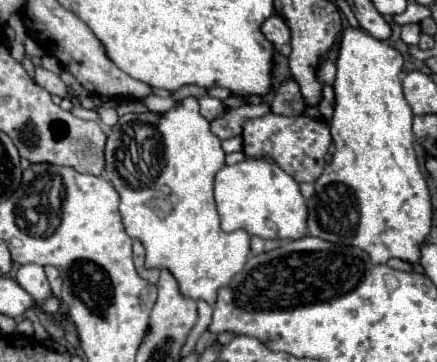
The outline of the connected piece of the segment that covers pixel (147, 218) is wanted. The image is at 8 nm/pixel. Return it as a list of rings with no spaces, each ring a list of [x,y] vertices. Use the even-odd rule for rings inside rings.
[[[187,97],[181,101],[179,107],[163,113],[163,115],[125,115],[121,121],[111,129],[105,147],[105,177],[115,185],[117,193],[121,195],[121,219],[125,231],[139,239],[147,251],[145,267],[149,269],[169,269],[171,275],[179,283],[179,291],[183,297],[189,299],[203,299],[209,305],[215,305],[217,291],[227,287],[235,273],[245,267],[247,257],[251,253],[251,237],[247,231],[233,231],[225,233],[219,227],[219,215],[213,201],[213,177],[225,165],[225,153],[221,149],[219,137],[209,131],[209,121],[201,117],[199,105],[195,97]],[[153,137],[161,141],[163,153],[161,163],[155,165],[153,153],[155,145]]]

